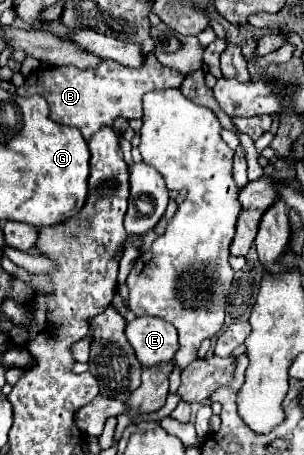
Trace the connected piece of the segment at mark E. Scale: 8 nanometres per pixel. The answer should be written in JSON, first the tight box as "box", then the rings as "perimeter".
{"box":[126,316,178,366],"perimeter":[[[156,316],[134,318],[126,324],[126,338],[132,344],[142,366],[172,360],[178,350],[176,328]]]}

